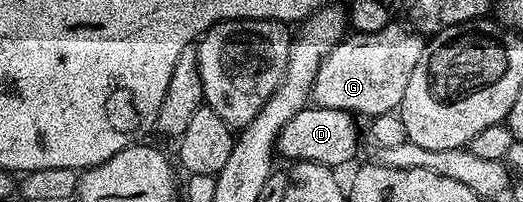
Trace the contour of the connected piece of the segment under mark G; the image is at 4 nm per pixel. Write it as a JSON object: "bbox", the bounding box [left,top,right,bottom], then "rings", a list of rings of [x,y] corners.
{"bbox":[310,22,426,118],"rings":[[[393,22],[380,32],[356,32],[336,44],[328,52],[312,84],[310,98],[315,107],[346,110],[365,118],[396,112],[404,103],[410,74],[414,74],[414,66],[418,66],[426,43],[421,33],[408,28]]]}

